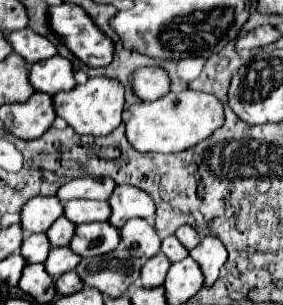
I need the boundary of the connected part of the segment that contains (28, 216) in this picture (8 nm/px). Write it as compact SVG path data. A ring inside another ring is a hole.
M35 196L21 210L21 228L41 234L63 214L63 202L57 196Z

